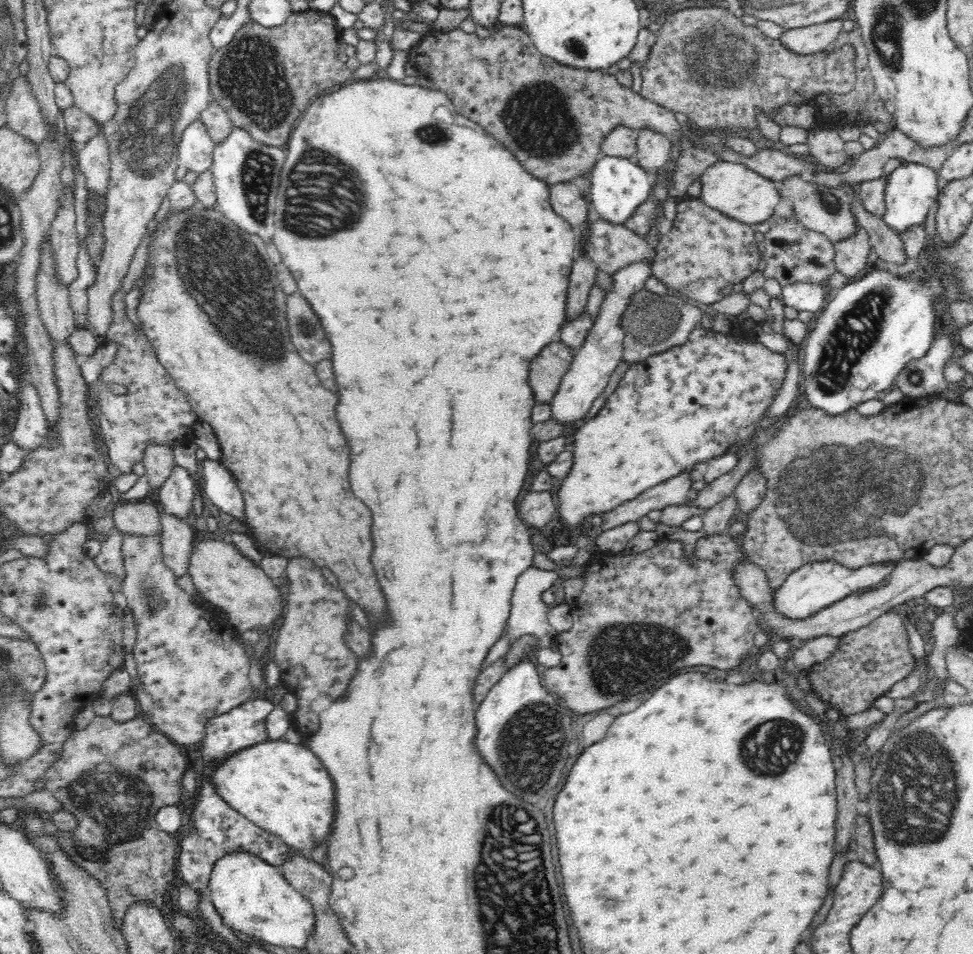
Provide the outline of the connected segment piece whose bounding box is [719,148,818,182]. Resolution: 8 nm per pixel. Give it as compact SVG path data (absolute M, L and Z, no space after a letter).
M730 148L719 150L719 152L723 154L724 160L736 161L772 182L780 182L781 179L786 179L792 174L811 178L813 174L818 172L816 163L812 164L776 149L760 149L756 156L750 156L750 158L740 156Z

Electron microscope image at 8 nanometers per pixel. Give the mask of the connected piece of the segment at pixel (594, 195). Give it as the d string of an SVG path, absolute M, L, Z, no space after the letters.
M607 155L600 158L589 172L591 212L594 216L623 224L624 219L630 216L636 206L648 198L655 179L655 174L648 173L640 166L636 157Z

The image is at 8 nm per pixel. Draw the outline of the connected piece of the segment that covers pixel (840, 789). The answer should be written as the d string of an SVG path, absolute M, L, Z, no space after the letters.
M842 754L842 766L835 770L836 796L838 796L838 818L836 818L836 842L838 848L844 848L850 842L852 824L856 816L856 804L858 804L858 792L854 782L854 762L846 760L848 754Z

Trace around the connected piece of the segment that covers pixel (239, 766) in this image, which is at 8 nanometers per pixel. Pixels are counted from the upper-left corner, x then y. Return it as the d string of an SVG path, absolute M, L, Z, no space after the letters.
M266 739L214 762L200 762L204 763L204 777L209 778L216 794L250 822L306 853L324 842L333 821L332 782L318 758L303 744Z

